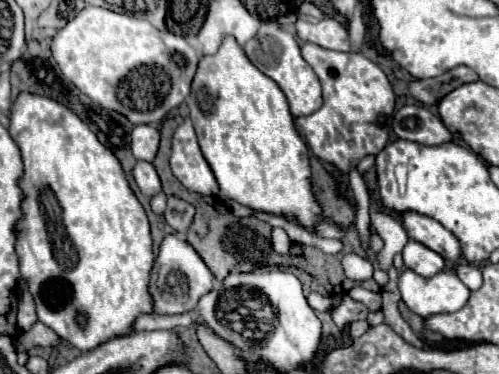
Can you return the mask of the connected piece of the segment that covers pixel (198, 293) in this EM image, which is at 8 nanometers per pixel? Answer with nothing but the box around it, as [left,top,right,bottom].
[150,234,214,314]

